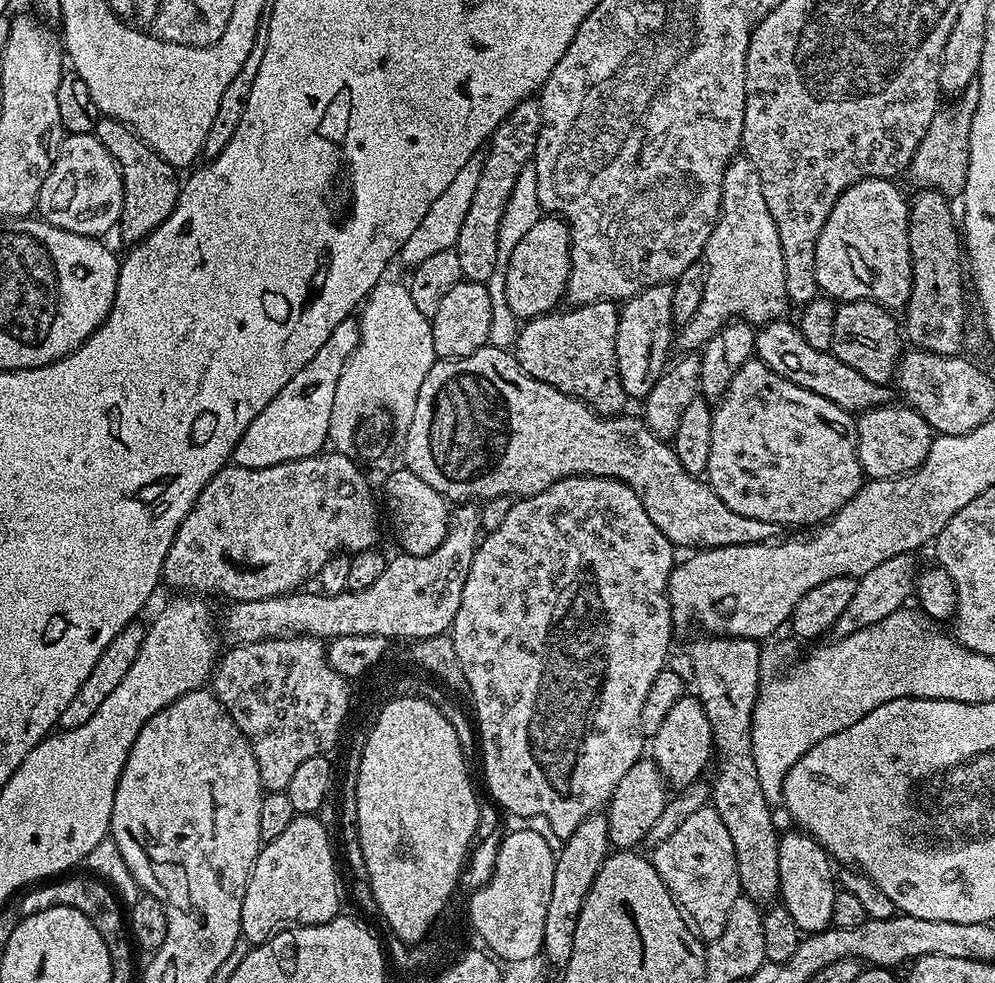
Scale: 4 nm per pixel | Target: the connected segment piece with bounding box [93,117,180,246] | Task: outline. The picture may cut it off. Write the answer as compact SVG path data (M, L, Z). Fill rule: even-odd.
M101 117L93 135L102 142L114 158L123 178L122 212L117 224L118 233L127 245L144 240L173 212L179 196L180 180L172 164L166 162L150 145L138 138L132 128L116 119Z

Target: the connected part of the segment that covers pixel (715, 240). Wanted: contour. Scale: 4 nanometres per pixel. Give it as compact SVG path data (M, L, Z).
M740 154L726 166L726 174L722 178L722 202L720 216L716 220L714 230L704 247L702 257L706 274L706 290L702 290L702 306L698 306L698 314L689 324L683 325L678 332L678 344L684 350L700 350L708 343L718 330L733 320L742 320L753 326L763 326L772 320L781 319L790 308L788 290L786 288L786 266L782 262L782 242L778 242L778 230L774 218L770 218L770 206L766 206L766 198L762 198L762 178L758 178L758 170L754 170L754 162Z

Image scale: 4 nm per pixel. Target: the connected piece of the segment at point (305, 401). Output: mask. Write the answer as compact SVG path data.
M349 318L334 326L334 334L322 342L318 354L274 398L267 406L262 406L262 414L246 426L246 434L232 451L232 460L243 468L265 468L278 466L282 462L294 462L298 458L315 456L329 443L330 412L333 409L334 394L337 393L338 380L347 360L354 354L359 344L360 321Z

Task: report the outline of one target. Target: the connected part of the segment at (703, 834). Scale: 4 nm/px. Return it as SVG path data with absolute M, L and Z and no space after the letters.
M705 806L694 810L666 842L651 849L650 859L654 870L658 870L658 878L666 882L666 890L670 890L701 941L711 942L718 938L726 926L726 918L730 918L734 898L742 893L734 842L730 842L730 830L726 830L715 808Z

